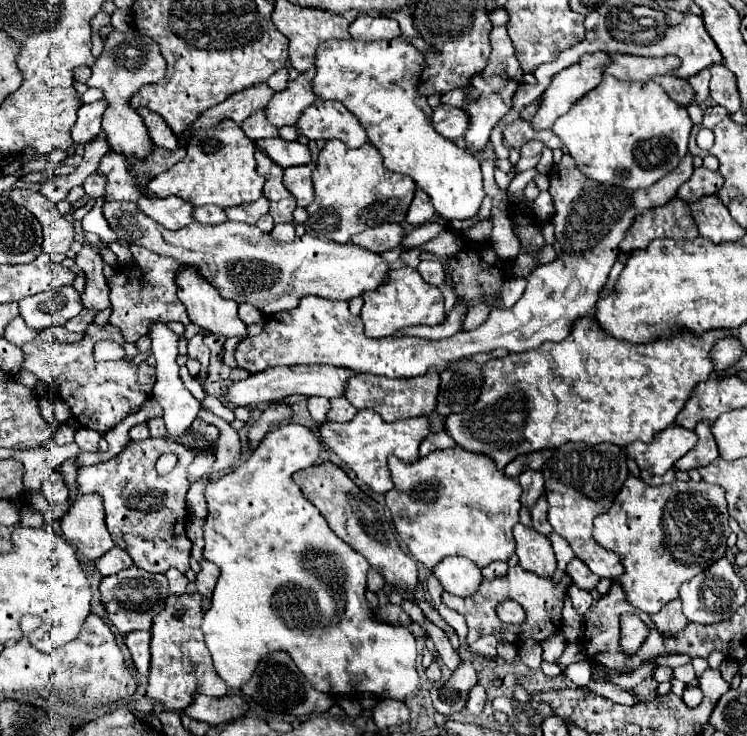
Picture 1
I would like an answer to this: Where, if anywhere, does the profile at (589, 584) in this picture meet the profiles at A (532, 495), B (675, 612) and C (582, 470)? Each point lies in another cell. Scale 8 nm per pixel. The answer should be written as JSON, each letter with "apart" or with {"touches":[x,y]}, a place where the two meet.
{"A":"apart","B":"apart","C":{"touches":[587,566]}}

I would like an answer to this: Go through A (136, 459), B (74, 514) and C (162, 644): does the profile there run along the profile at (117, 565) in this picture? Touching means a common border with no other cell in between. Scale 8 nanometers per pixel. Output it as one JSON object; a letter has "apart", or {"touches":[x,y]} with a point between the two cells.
{"A":{"touches":[126,552]},"B":{"touches":[104,552]},"C":"apart"}

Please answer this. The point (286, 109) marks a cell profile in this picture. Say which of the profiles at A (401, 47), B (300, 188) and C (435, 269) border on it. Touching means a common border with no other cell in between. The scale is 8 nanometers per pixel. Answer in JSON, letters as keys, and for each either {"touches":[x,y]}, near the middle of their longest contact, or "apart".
{"A":{"touches":[311,83]},"B":"apart","C":"apart"}

